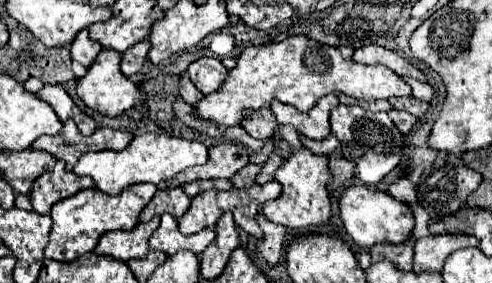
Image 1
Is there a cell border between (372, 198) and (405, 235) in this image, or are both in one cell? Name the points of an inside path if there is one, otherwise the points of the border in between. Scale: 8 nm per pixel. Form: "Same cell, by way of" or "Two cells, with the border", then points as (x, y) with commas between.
Same cell, by way of (373, 206)

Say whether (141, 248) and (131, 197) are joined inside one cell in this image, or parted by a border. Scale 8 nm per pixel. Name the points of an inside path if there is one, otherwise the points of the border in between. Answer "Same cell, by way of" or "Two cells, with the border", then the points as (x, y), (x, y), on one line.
Two cells, with the border (94, 251), (95, 247), (98, 245), (99, 239), (101, 239), (101, 237), (105, 233), (116, 230), (132, 231), (140, 222)

